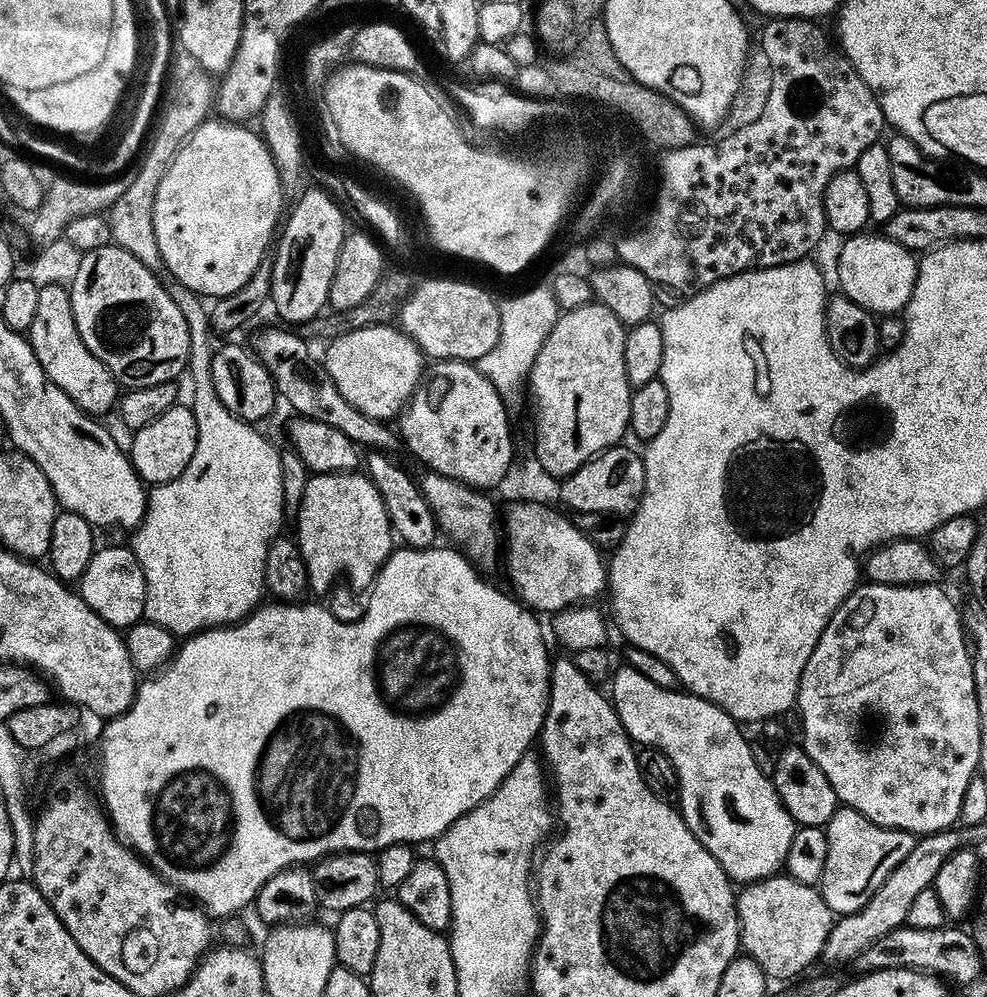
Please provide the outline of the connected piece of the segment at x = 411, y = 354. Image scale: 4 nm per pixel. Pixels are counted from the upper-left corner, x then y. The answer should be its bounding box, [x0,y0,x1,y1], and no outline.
[322,326,426,422]

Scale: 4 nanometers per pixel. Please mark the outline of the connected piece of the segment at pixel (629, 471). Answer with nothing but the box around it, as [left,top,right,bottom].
[560,446,646,518]

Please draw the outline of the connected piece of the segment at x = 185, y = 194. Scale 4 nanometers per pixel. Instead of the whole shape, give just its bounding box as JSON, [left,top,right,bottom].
[154,122,286,298]

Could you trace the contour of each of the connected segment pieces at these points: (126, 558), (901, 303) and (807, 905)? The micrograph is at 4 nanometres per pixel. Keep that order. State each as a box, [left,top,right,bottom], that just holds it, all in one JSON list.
[[78,547,146,630],[836,234,920,318],[739,878,834,981]]

